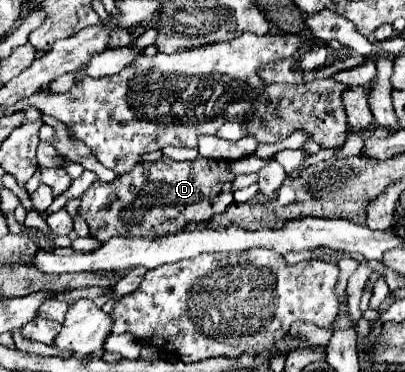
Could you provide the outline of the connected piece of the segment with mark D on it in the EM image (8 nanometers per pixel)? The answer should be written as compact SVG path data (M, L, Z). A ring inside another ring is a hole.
M162 157L154 163L140 163L130 173L116 177L112 183L92 183L80 197L78 215L88 223L90 235L100 243L120 235L144 235L158 239L160 235L172 235L182 231L190 221L208 221L212 213L212 201L220 195L222 183L232 181L226 161L214 161L198 157L194 161L172 161Z

